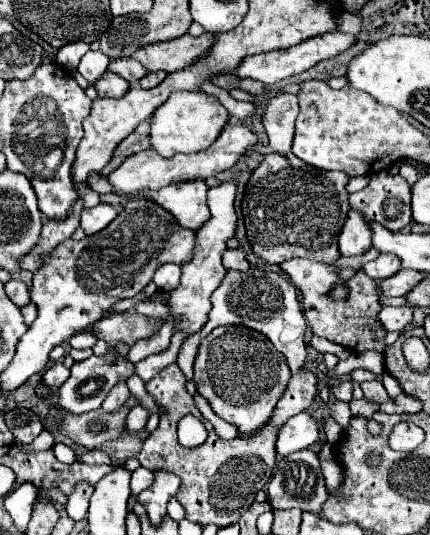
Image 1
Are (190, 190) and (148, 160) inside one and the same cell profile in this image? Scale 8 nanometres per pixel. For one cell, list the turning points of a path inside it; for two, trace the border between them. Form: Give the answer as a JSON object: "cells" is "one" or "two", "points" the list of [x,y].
{"cells":"two","points":[[137,194],[145,190],[163,189],[166,188],[168,185],[178,184],[187,180],[206,178]]}

